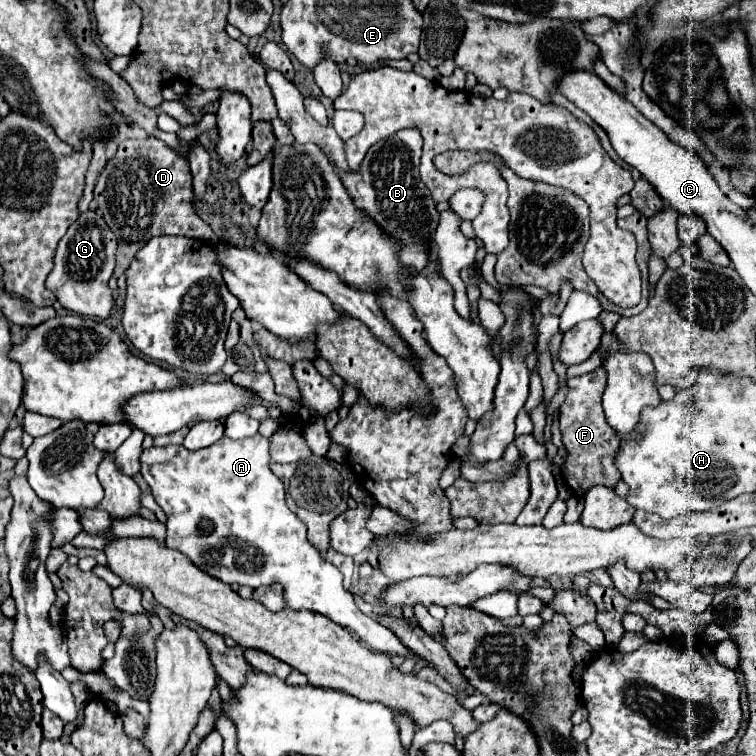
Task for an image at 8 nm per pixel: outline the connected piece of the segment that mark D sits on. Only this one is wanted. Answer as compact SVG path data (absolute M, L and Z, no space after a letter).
M156 137L146 139L124 139L118 145L116 155L106 163L98 175L94 187L94 201L104 215L118 239L116 269L114 275L120 277L128 263L134 259L136 251L148 243L148 239L158 235L184 235L192 239L204 239L206 243L216 243L216 235L210 225L206 225L190 205L192 199L192 175L188 159L176 155Z

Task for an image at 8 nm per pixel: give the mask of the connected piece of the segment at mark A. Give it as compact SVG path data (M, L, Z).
M254 435L242 441L232 441L228 437L222 437L210 447L188 451L182 445L166 445L166 447L150 447L144 449L140 455L142 463L142 477L152 489L152 495L156 503L164 509L168 523L166 523L166 547L178 549L184 553L194 565L208 571L208 575L232 585L248 585L252 589L260 585L280 583L284 587L286 607L290 609L308 609L322 613L330 617L334 623L348 627L358 639L362 639L368 647L386 653L386 655L400 655L404 659L414 659L416 665L426 663L428 669L438 671L432 661L424 659L422 655L408 649L390 629L374 621L372 617L366 617L356 605L352 595L342 587L342 573L328 563L308 541L306 537L306 525L288 509L286 505L286 493L280 479L270 471L270 455L268 455L268 439L262 435Z

